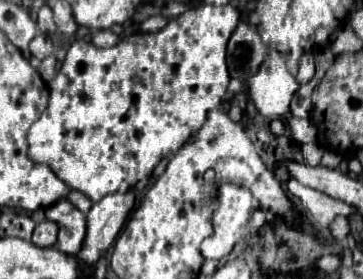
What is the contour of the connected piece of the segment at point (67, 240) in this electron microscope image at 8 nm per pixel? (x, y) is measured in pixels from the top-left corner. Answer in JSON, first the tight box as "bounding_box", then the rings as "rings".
{"bounding_box":[45,199,87,255],"rings":[[[63,199],[45,209],[45,217],[59,223],[59,239],[57,249],[67,255],[77,255],[85,241],[87,221],[85,213],[81,213],[69,199]]]}

